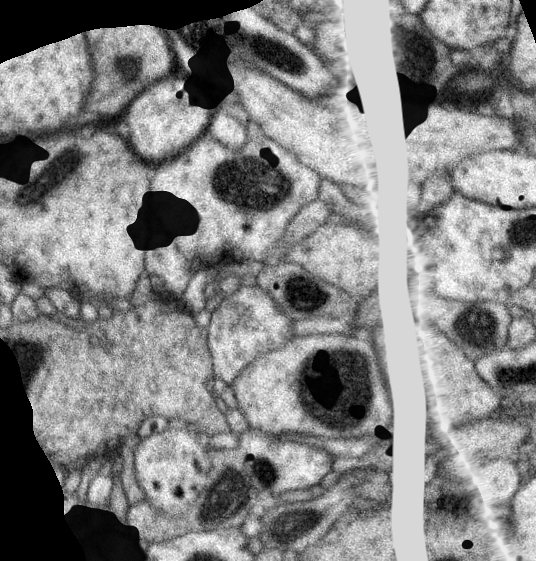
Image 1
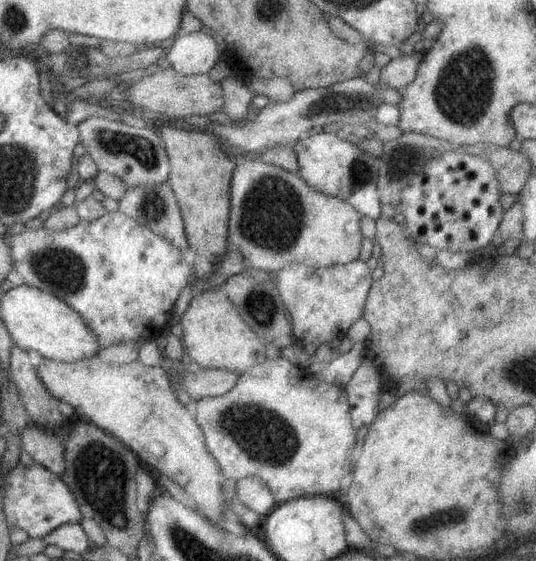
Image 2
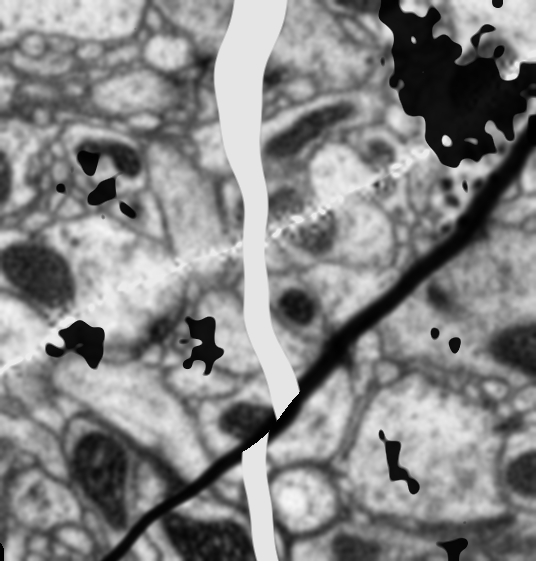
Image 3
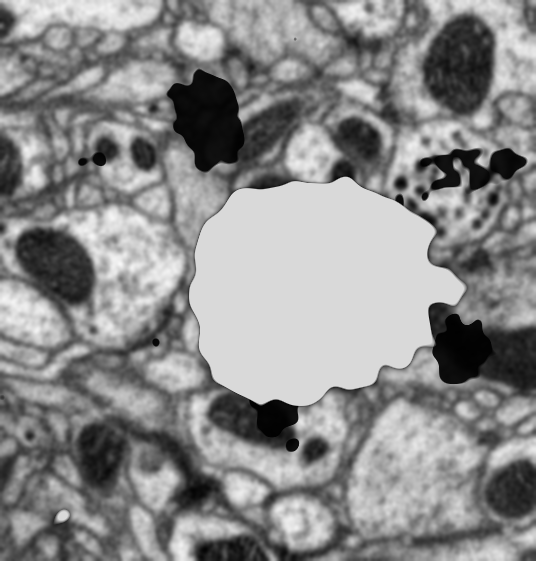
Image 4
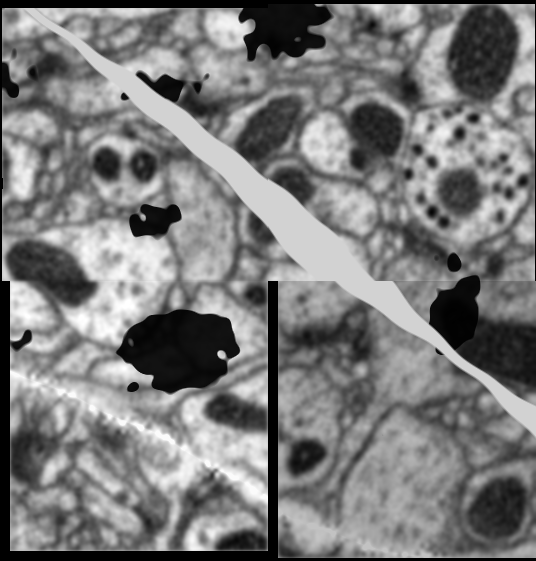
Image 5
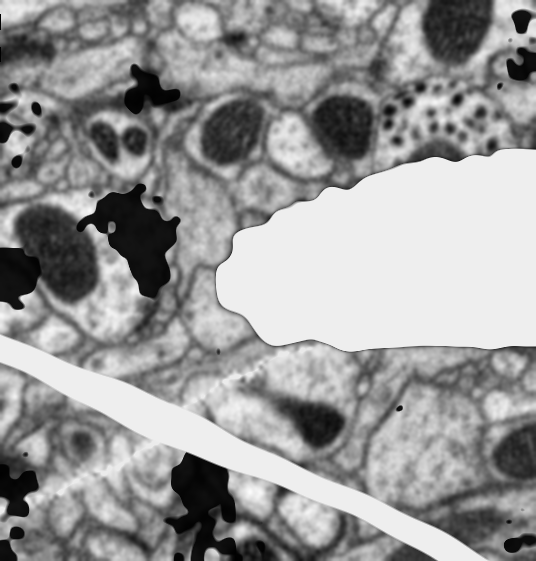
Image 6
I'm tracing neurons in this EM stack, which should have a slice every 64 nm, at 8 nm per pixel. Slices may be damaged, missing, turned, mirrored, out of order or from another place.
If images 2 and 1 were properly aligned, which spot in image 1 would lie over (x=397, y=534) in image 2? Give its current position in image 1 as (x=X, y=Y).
(x=84, y=149)

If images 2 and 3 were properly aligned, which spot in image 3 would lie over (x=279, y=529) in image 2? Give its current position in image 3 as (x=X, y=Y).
(x=280, y=497)

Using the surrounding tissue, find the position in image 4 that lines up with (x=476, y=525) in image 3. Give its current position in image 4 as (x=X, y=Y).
(x=465, y=542)

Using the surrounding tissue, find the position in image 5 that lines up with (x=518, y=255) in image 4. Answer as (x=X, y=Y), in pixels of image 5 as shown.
(x=528, y=253)

